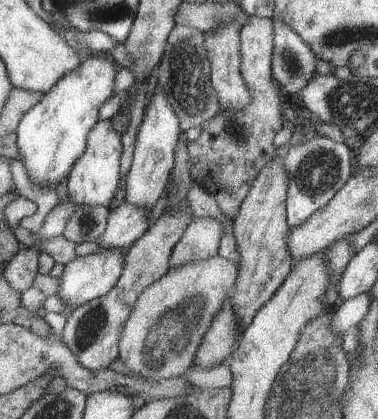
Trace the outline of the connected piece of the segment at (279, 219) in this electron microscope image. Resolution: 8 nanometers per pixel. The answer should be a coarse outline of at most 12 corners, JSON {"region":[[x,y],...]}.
{"region":[[294,125],[233,219],[241,260],[230,299],[242,330],[297,264],[289,248]]}

